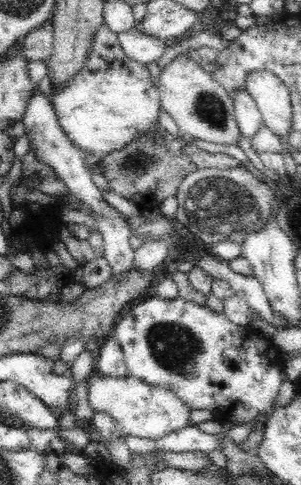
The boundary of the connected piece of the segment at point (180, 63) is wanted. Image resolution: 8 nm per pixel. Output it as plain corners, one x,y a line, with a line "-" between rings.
192,49
174,57
173,61
160,70
155,82
161,108
170,114
185,137
189,137
189,141
204,139
212,143
237,145
241,131
236,121
232,95
214,80
211,73
202,68
202,62

